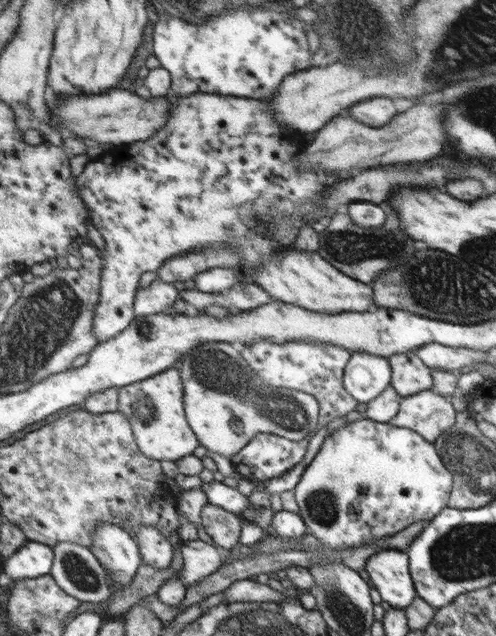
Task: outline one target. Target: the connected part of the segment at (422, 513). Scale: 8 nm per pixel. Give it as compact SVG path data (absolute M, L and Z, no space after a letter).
M364 418L345 423L336 430L333 430L328 436L325 435L318 450L309 465L303 469L299 481L292 491L298 505L298 514L306 525L307 531L317 537L322 545L325 545L325 548L339 550L359 547L359 545L363 545L363 543L369 541L371 538L383 538L391 536L399 530L405 530L412 523L426 523L431 518L434 518L435 514L439 514L443 510L443 507L447 507L447 495L449 495L449 489L451 489L451 475L443 467L443 463L441 463L439 455L435 453L431 441L423 439L415 431L403 427L393 427L391 424L379 423L369 418Z

